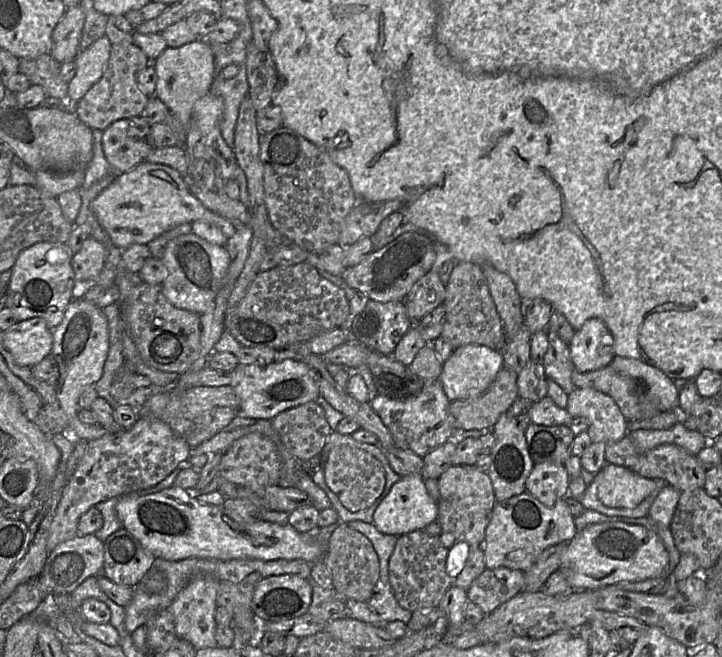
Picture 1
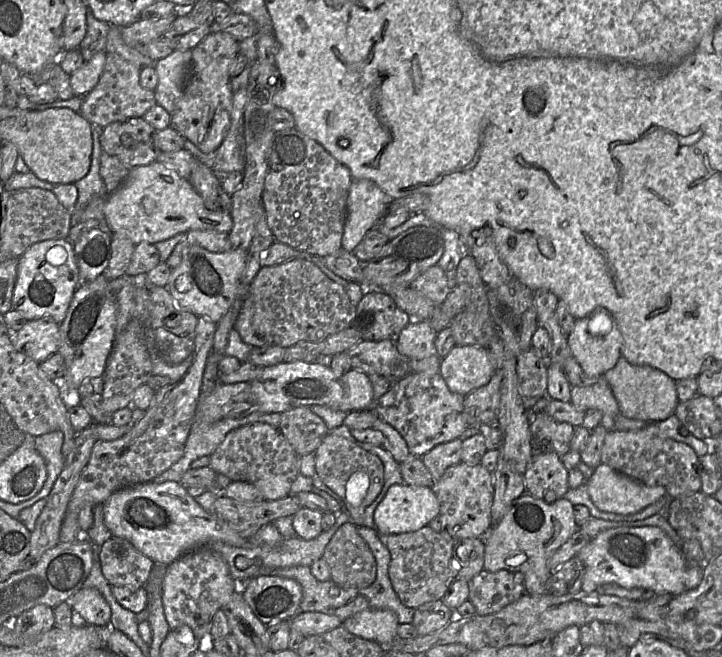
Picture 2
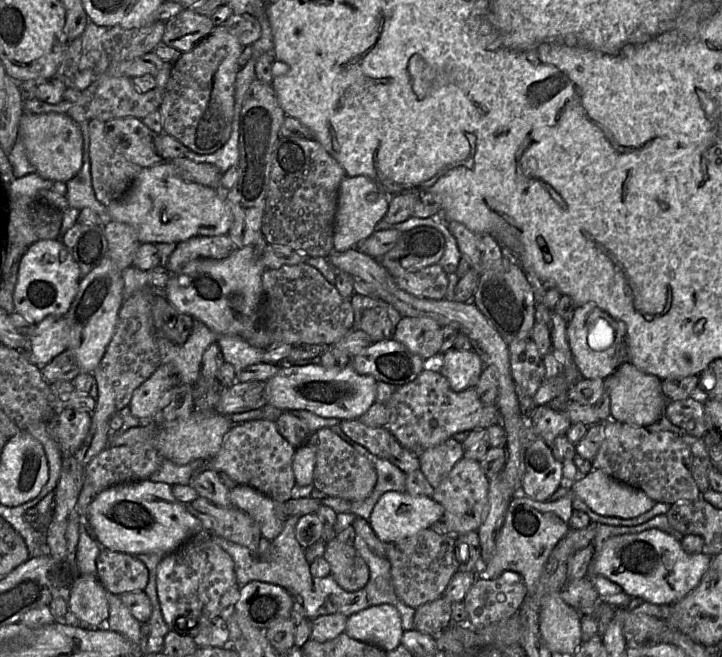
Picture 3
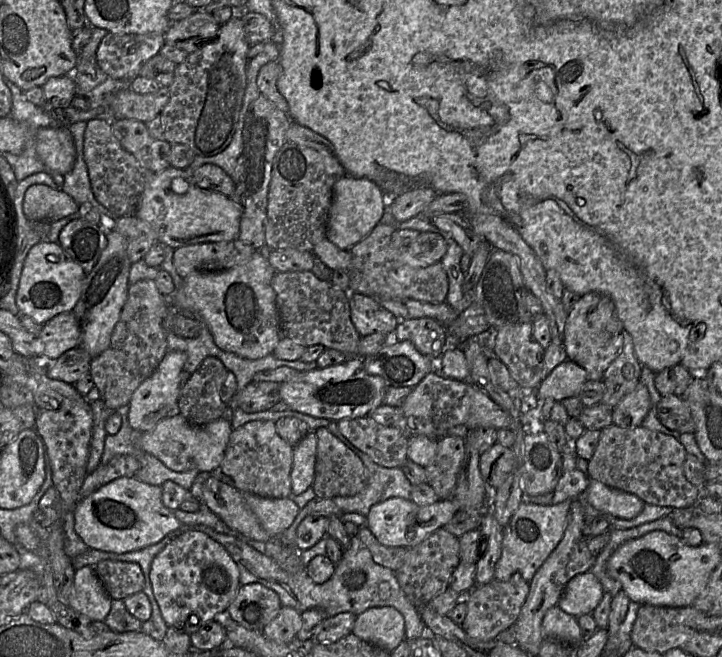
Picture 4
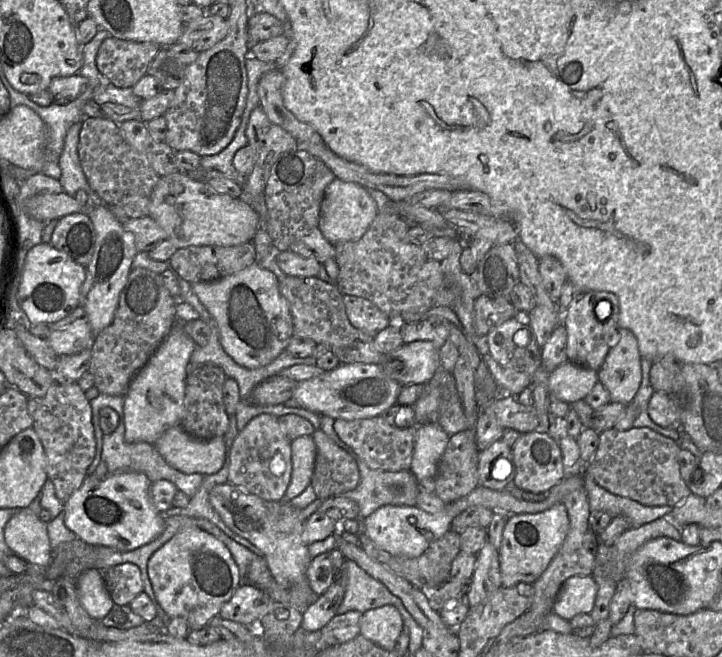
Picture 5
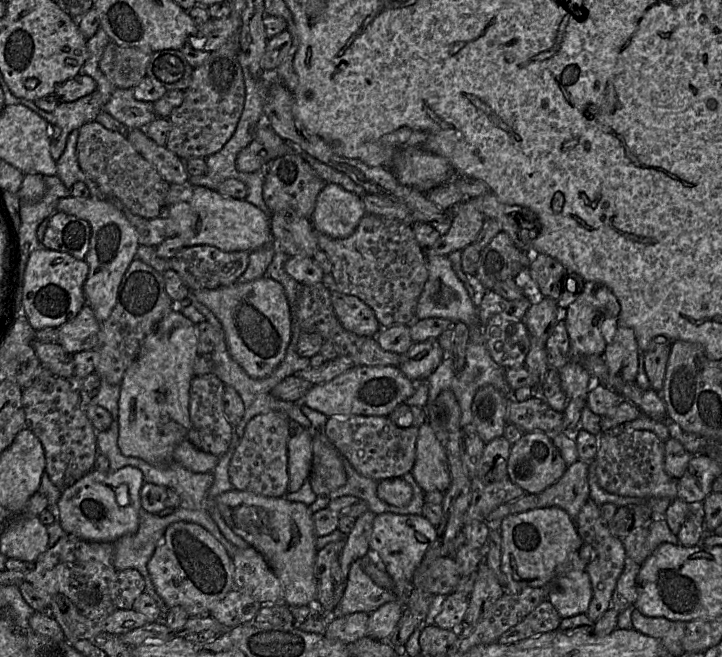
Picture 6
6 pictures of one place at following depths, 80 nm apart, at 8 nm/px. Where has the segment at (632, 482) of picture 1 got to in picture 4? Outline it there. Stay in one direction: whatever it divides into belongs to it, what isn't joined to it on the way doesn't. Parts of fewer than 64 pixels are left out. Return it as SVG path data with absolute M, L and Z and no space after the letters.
M593 479L589 480L584 499L595 509L622 519L636 517L645 504L634 494L611 488Z

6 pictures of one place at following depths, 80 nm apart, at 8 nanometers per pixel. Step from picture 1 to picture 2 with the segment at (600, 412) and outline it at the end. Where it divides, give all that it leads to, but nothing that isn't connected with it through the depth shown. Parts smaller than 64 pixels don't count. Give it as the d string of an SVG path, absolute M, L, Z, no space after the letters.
M602 378L590 386L574 386L570 402L579 410L599 410L603 417L601 423L607 431L614 429L614 421L619 413L618 403L607 381Z

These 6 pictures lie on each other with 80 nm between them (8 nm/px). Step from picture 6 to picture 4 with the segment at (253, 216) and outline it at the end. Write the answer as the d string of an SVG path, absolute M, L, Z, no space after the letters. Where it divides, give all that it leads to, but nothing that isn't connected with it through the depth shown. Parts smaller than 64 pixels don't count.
M169 166L159 173L154 173L143 191L140 205L134 216L147 222L154 229L158 242L174 249L197 243L231 241L238 239L240 231L239 207L230 197L197 186L187 168L181 170Z

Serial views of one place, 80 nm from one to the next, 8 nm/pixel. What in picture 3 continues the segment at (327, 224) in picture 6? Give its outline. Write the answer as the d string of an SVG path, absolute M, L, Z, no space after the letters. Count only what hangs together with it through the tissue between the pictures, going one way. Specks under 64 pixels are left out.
M345 176L338 189L337 209L334 221L334 251L344 252L368 238L376 225L385 217L390 197L369 177Z

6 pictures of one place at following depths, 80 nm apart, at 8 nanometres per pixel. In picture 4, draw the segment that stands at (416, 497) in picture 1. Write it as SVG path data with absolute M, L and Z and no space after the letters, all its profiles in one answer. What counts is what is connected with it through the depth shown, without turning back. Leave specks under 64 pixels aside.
M389 498L375 504L366 516L365 525L378 542L388 547L411 547L421 543L432 532L442 528L460 510L450 500L439 500L431 505L418 506L403 498Z

